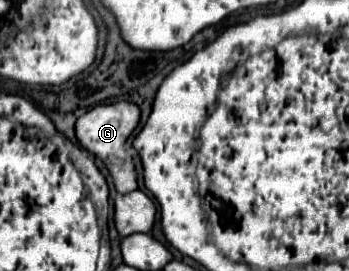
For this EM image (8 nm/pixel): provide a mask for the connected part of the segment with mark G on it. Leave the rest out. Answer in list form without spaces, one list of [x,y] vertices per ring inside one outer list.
[[[113,102],[113,104],[99,104],[99,106],[91,108],[75,124],[79,144],[85,150],[89,150],[95,158],[105,162],[105,166],[109,168],[109,172],[113,176],[113,182],[115,182],[115,188],[119,194],[127,194],[127,192],[133,192],[137,188],[137,168],[133,162],[133,156],[131,156],[129,136],[137,128],[139,120],[141,120],[141,108],[137,104]]]

